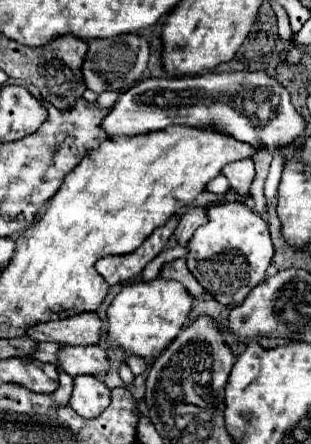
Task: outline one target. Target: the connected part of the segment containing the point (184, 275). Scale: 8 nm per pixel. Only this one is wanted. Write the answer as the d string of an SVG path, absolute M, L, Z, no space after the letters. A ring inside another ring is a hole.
M177 258L177 260L173 260L173 262L167 262L167 264L161 268L161 278L181 282L191 296L201 296L201 294L205 294L205 290L199 286L199 282L195 280L195 276L189 272L189 268L187 268L187 264L185 264L185 258Z

